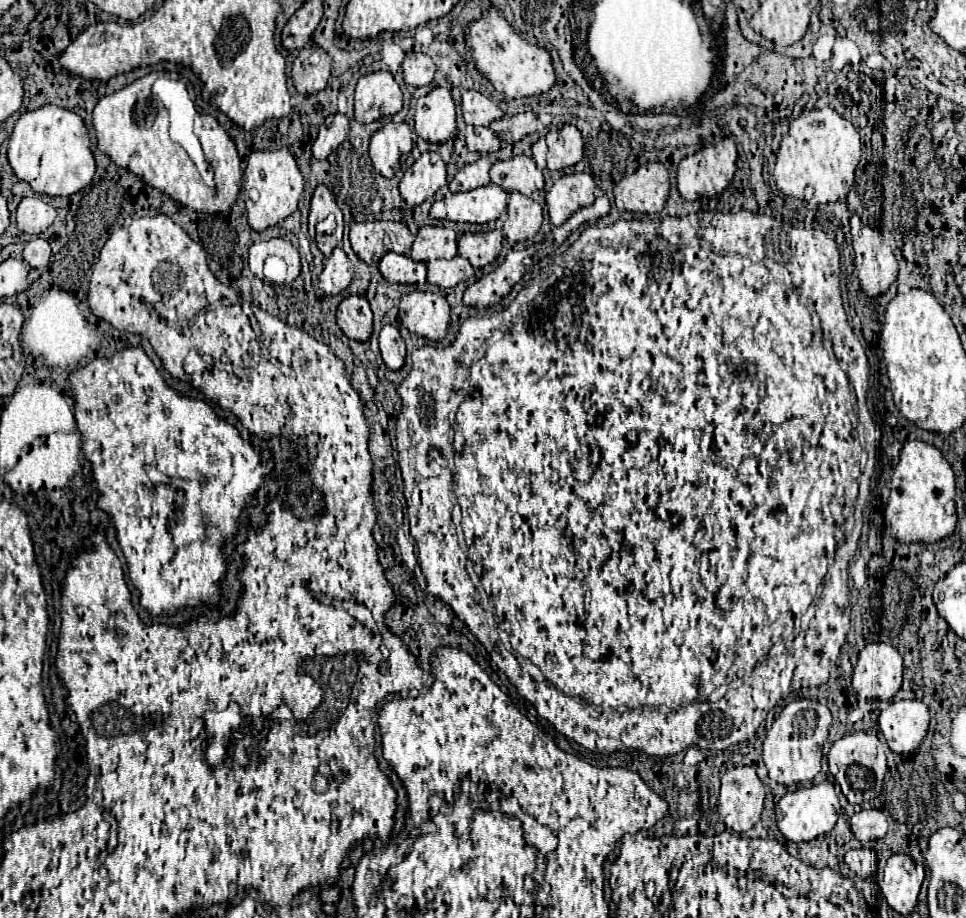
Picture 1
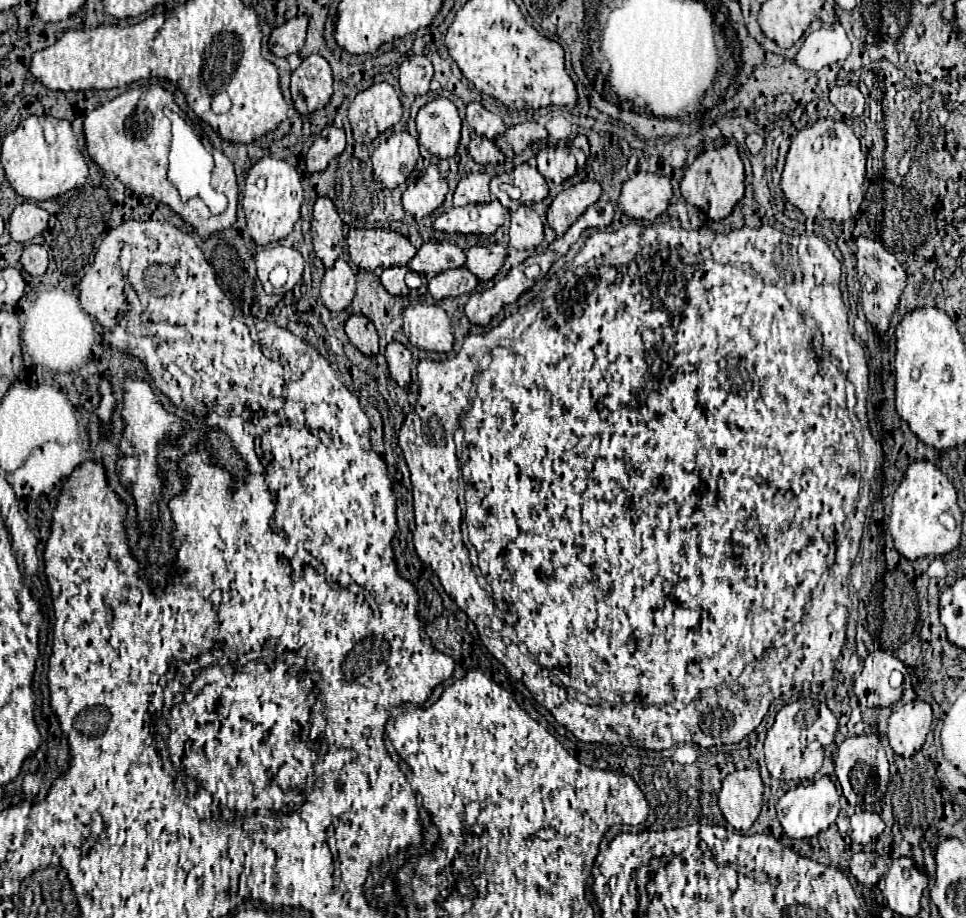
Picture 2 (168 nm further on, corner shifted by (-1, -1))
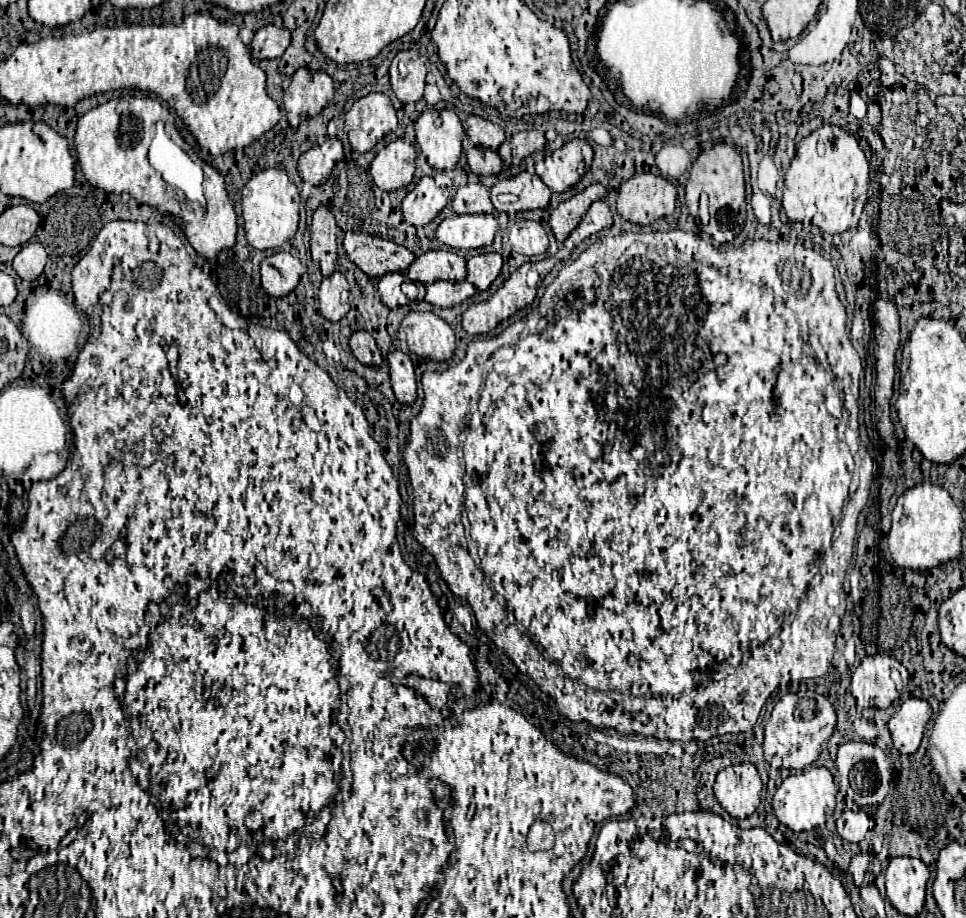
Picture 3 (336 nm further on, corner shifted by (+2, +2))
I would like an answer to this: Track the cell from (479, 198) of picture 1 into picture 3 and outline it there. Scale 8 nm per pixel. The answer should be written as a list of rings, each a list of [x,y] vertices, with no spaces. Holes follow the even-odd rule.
[[[452,215],[436,229],[436,239],[450,249],[470,251],[492,245],[498,229],[494,215]]]

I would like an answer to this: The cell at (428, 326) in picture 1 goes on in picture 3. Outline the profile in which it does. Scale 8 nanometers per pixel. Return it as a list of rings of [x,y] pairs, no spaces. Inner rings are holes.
[[[412,311],[404,317],[402,329],[410,351],[422,359],[448,361],[454,355],[456,341],[450,325],[430,311]]]

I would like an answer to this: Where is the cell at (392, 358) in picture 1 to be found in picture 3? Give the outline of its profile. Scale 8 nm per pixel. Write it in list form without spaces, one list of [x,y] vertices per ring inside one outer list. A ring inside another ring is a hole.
[[[392,351],[388,355],[390,363],[390,375],[392,375],[392,389],[396,395],[396,401],[402,405],[412,405],[416,401],[416,375],[414,375],[414,365],[408,355],[402,351]]]

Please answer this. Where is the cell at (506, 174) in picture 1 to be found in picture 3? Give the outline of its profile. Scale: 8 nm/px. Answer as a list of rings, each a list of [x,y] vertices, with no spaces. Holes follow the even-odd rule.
[[[520,173],[516,177],[498,181],[490,189],[496,211],[504,213],[546,209],[550,205],[550,195],[552,191],[542,183],[542,179],[530,173]]]

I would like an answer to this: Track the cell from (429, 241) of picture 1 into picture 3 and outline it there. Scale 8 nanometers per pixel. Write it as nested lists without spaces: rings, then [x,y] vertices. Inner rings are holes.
[[[428,251],[420,255],[408,269],[406,277],[422,285],[434,281],[464,281],[466,279],[466,259],[456,251]]]

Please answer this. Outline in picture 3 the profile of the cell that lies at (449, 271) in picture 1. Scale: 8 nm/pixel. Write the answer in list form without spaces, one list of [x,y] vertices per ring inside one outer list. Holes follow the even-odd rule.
[[[436,281],[426,285],[426,301],[430,305],[448,309],[454,305],[464,303],[466,299],[470,299],[476,293],[476,287],[468,281],[462,283],[450,283],[450,281]]]

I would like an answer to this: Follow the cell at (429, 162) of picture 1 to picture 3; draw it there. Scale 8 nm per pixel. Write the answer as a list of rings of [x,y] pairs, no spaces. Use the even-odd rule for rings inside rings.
[[[422,177],[420,183],[404,197],[402,213],[410,225],[422,227],[436,219],[446,207],[446,203],[448,197],[444,189],[438,187],[432,177]]]

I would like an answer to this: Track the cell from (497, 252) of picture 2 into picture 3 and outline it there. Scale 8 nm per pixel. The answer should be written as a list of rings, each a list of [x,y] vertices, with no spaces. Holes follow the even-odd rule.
[[[486,253],[486,255],[474,255],[468,259],[468,277],[476,289],[486,291],[492,281],[500,275],[502,269],[502,257],[500,253]]]

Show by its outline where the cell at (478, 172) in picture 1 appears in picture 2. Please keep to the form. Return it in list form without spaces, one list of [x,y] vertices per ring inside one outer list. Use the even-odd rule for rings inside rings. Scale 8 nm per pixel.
[[[471,172],[465,178],[459,180],[455,194],[453,194],[453,204],[455,206],[465,206],[471,202],[489,202],[491,192],[489,192],[489,180],[491,176],[487,172]]]

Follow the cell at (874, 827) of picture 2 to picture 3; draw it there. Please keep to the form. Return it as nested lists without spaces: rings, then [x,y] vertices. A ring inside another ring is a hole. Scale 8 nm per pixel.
[[[844,811],[838,819],[836,819],[836,827],[838,827],[838,835],[844,841],[850,843],[858,843],[866,837],[868,829],[872,827],[872,819],[864,813],[864,811]]]

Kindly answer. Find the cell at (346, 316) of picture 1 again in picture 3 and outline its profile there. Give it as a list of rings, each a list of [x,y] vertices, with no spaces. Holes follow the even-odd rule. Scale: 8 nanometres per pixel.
[[[356,331],[350,339],[350,349],[354,353],[354,357],[368,367],[378,367],[382,363],[382,353],[376,347],[376,341],[372,339],[370,333],[366,331]]]

